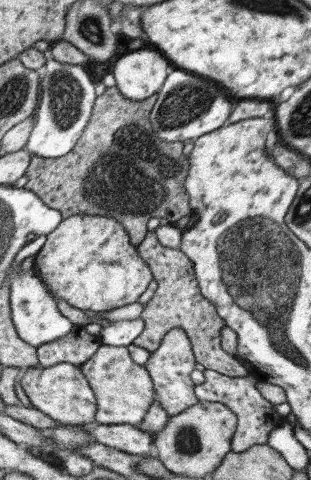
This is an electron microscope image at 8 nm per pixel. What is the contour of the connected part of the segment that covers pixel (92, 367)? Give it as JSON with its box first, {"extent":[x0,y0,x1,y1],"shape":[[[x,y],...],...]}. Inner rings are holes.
{"extent":[80,345,156,426],"shape":[[[101,345],[96,354],[80,366],[97,402],[95,422],[102,425],[137,426],[148,413],[156,396],[149,371],[132,361],[127,347]]]}

